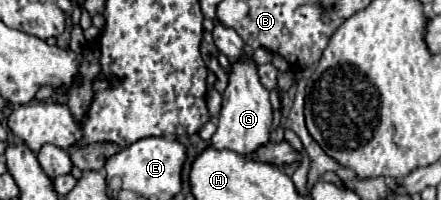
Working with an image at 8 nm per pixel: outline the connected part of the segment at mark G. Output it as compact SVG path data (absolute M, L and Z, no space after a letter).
M254 61L234 63L230 83L224 91L222 111L218 117L218 131L210 139L212 147L250 155L270 141L270 127L272 127L272 107L268 99L268 89L264 89L258 79L256 63Z

